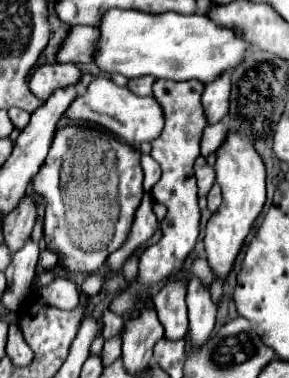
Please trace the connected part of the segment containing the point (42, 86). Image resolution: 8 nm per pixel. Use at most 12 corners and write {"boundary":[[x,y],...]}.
{"boundary":[[46,63],[28,85],[40,101],[54,89],[80,81],[78,65]]}

